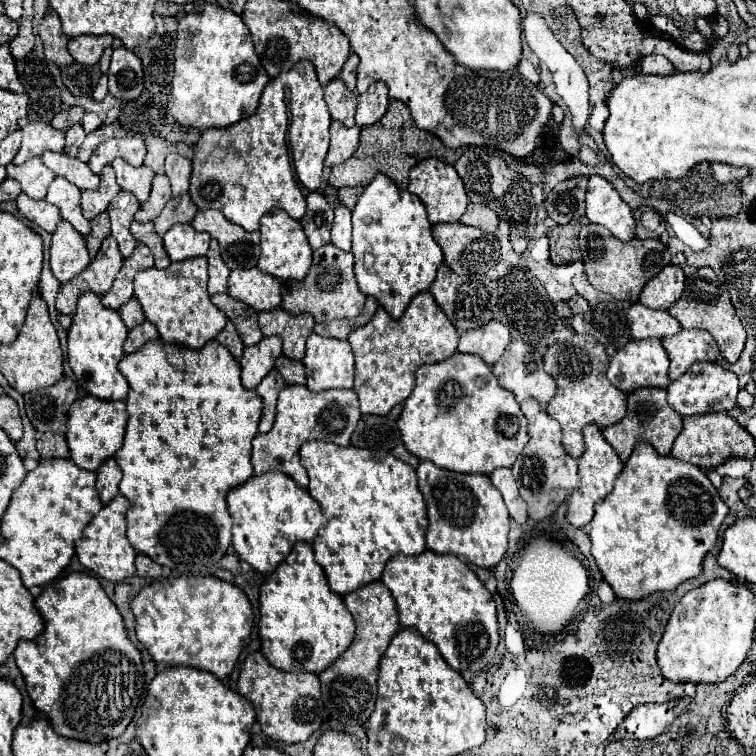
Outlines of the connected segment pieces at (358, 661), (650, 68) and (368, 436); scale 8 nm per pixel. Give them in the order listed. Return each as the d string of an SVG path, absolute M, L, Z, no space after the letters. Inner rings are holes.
M372 582L364 588L358 588L356 592L342 596L342 600L356 620L356 638L352 646L332 666L318 674L322 682L322 700L330 716L342 722L344 726L364 726L370 714L374 712L380 658L386 652L394 634L400 630L400 622L396 602L382 582Z
M652 54L652 56L644 56L640 60L640 72L642 74L660 74L660 76L668 76L674 72L674 66L670 64L668 58Z
M398 404L386 416L362 416L352 434L352 446L390 452L400 442L400 430L396 426L400 412L402 406Z

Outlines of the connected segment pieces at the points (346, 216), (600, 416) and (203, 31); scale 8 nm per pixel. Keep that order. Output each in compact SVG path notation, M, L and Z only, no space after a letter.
M346 206L336 208L334 224L332 224L332 244L340 250L350 252L352 246L352 224L350 224L350 210Z
M576 334L568 344L554 344L548 348L544 356L544 370L556 380L558 392L548 404L548 414L562 426L564 434L564 448L572 458L582 456L582 428L586 424L596 424L598 428L606 428L610 424L616 424L626 414L626 394L620 392L616 386L610 384L606 378L608 370L608 356L604 346L590 336L590 362L582 362L580 354L576 352L580 336Z
M198 4L178 24L174 78L168 112L182 126L198 130L224 128L252 116L264 84L270 80L262 68L250 30L238 14L218 4Z

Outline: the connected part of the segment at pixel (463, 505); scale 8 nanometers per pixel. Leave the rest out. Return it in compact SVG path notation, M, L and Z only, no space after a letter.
M428 460L420 462L418 488L428 506L428 534L426 546L436 554L454 554L472 562L474 566L492 570L508 550L510 516L498 490L484 474L456 474L442 470Z

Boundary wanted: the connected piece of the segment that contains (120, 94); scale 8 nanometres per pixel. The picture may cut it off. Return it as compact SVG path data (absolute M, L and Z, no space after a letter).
M116 48L112 54L110 70L108 70L108 90L114 98L134 100L144 90L144 72L140 58L122 48Z

